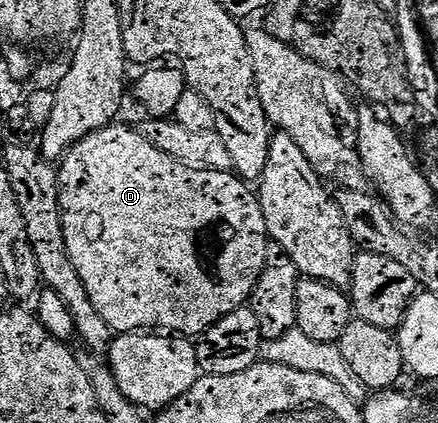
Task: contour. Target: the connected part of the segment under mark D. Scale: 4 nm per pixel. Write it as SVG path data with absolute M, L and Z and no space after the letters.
M112 122L107 127L91 132L84 140L78 140L62 157L57 168L59 181L59 221L63 223L64 244L67 256L76 268L96 314L104 320L115 334L135 334L139 324L139 288L143 288L143 296L147 296L147 312L155 312L155 320L159 320L159 330L165 324L171 324L171 334L184 338L195 338L207 328L213 327L219 320L219 312L225 315L244 307L252 299L259 276L263 273L269 255L269 237L263 211L259 205L259 197L254 191L246 188L244 181L234 171L218 172L217 170L197 170L177 162L169 154L157 150L143 136L142 131L126 128L120 122Z

